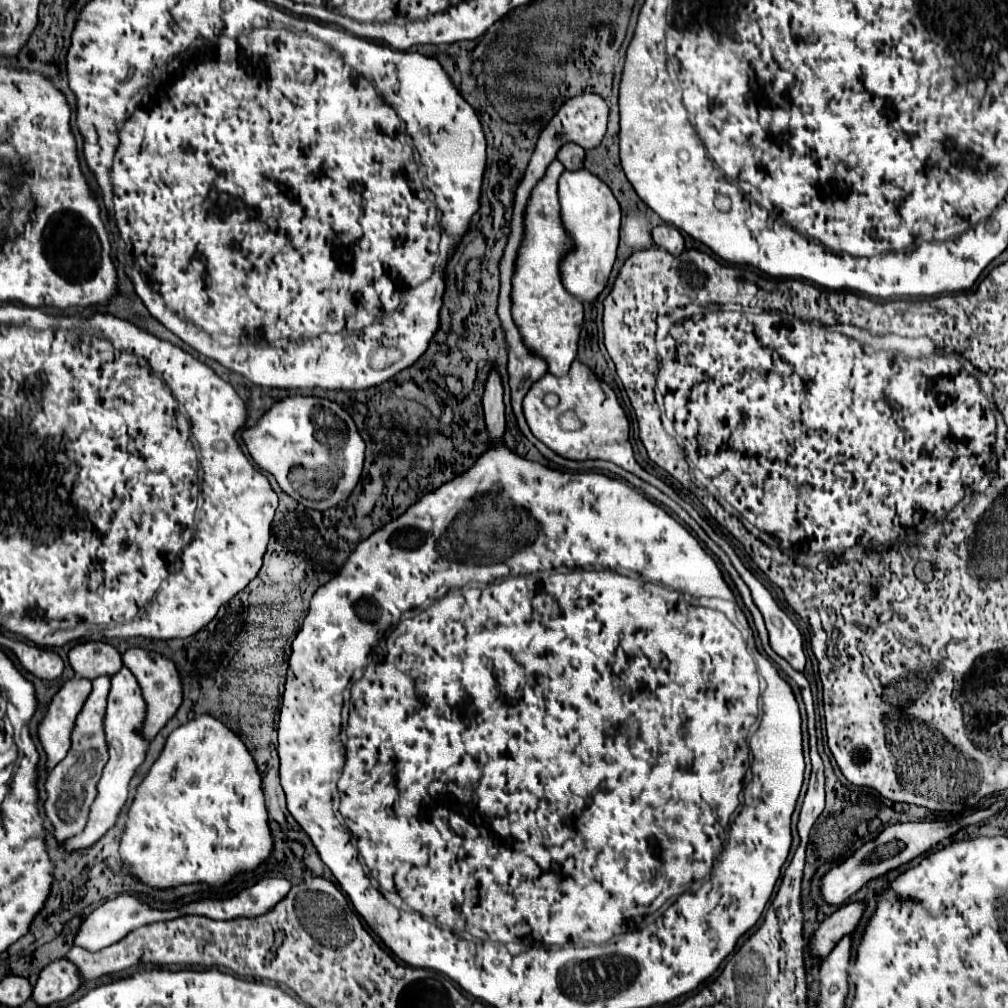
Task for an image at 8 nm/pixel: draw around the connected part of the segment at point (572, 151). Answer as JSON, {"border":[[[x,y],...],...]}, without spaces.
{"border":[[[568,142],[568,144],[564,144],[564,146],[558,150],[556,158],[564,164],[566,170],[580,170],[580,168],[582,168],[582,158],[584,158],[584,154],[586,154],[586,152],[584,152],[578,144]]]}

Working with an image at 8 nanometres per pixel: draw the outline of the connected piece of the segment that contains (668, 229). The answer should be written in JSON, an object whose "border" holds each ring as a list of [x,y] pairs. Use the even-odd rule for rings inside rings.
{"border":[[[662,224],[662,226],[656,226],[652,230],[652,236],[654,236],[654,242],[656,246],[664,248],[664,250],[670,250],[672,256],[680,256],[682,250],[684,250],[684,238],[680,234],[678,228],[670,226],[670,224]]]}

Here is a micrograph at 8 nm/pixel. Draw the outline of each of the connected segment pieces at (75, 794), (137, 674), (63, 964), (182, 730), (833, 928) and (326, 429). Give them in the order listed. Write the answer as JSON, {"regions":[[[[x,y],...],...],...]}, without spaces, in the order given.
{"regions":[[[[96,678],[92,682],[92,692],[84,702],[74,730],[72,730],[72,746],[68,756],[48,774],[46,778],[46,800],[44,810],[52,826],[52,834],[58,842],[80,834],[86,826],[86,814],[90,812],[90,802],[96,798],[96,784],[102,776],[102,766],[106,764],[106,740],[102,734],[102,718],[106,710],[106,694],[110,690],[110,678]]],[[[128,648],[126,654],[122,656],[122,664],[124,668],[128,668],[140,690],[142,690],[142,698],[146,702],[146,718],[142,722],[142,738],[152,742],[154,736],[158,734],[158,730],[174,716],[174,712],[178,710],[180,702],[182,702],[182,686],[180,686],[180,676],[178,676],[178,670],[176,666],[164,658],[162,654],[158,652],[146,652],[146,650],[140,650],[140,648]]],[[[56,960],[48,964],[40,974],[32,988],[32,1000],[38,1006],[48,1006],[54,1002],[66,1000],[70,994],[78,990],[82,980],[78,978],[78,970],[74,964],[62,960]]],[[[202,714],[176,728],[148,776],[140,782],[128,810],[120,838],[118,856],[128,876],[154,890],[168,890],[182,884],[206,882],[220,888],[240,872],[254,872],[270,858],[274,836],[268,826],[268,812],[262,794],[262,776],[242,738],[210,714]]],[[[850,902],[840,906],[832,916],[828,916],[818,930],[812,936],[812,950],[818,958],[826,958],[830,954],[830,950],[840,942],[842,936],[850,934],[864,912],[864,904],[862,902]]],[[[312,396],[284,398],[284,400],[276,402],[262,416],[258,426],[244,430],[242,438],[246,442],[246,448],[252,456],[252,460],[262,470],[270,472],[276,478],[276,482],[280,484],[280,488],[306,508],[316,508],[316,510],[334,508],[338,502],[342,502],[350,496],[350,492],[354,490],[354,486],[358,484],[358,478],[362,474],[364,440],[360,438],[350,414],[330,400],[320,400],[320,398],[312,398]]]]}

